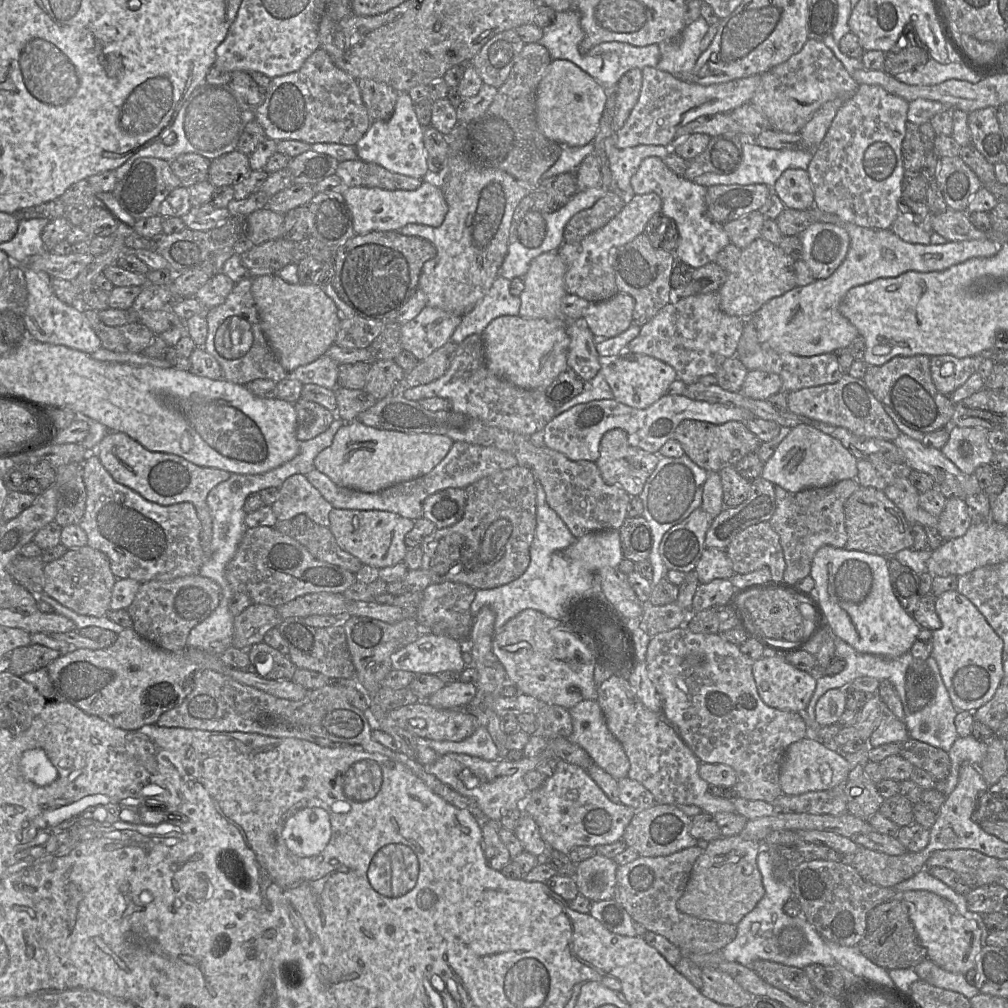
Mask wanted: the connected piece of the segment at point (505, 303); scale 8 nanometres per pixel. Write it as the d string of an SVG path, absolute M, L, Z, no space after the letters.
M497 276L488 293L474 306L474 308L462 316L462 320L453 331L451 341L456 344L461 343L466 337L472 334L481 335L487 325L500 316L517 316L520 309L519 296L513 296L509 291L510 280L502 276Z

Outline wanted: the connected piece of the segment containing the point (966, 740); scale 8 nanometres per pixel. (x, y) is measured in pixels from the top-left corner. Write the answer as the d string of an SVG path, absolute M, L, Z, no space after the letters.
M972 735L958 737L948 751L951 760L951 771L946 779L943 794L947 797L957 786L959 769L963 762L969 762L979 768L986 756L988 745L976 740Z

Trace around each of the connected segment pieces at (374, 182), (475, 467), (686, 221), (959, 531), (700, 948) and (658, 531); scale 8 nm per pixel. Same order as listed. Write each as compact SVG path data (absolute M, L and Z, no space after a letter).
M366 163L363 166L363 185L378 187L385 190L408 190L419 188L423 179L405 176L391 172L375 163Z
M456 441L448 454L429 473L418 478L401 482L374 493L336 485L328 476L313 469L305 476L332 507L354 510L382 510L397 513L412 520L423 517L422 503L429 495L447 488L465 489L474 482L495 472L518 465L517 459L509 452L493 446L479 446Z
M658 157L645 158L631 177L631 187L637 195L657 194L662 201L661 213L672 219L679 232L678 245L674 252L677 261L697 269L715 262L717 254L730 244L722 224L713 222L707 215L707 188L677 176Z
M960 498L947 499L938 517L937 531L944 541L949 541L965 535L971 524L965 501Z
M698 841L698 845L683 849L668 856L638 857L634 861L618 865L616 871L616 885L613 899L627 911L631 918L650 932L666 938L670 943L678 947L683 954L709 954L719 952L727 944L732 942L737 935L737 926L718 923L712 920L703 920L684 914L677 908L677 901L683 895L688 883L694 862L704 851L704 844Z
M684 454L679 458L660 457L644 485L639 497L643 504L642 517L647 521L652 532L652 549L648 559L653 568L652 589L661 579L667 577L668 572L659 553L662 538L669 529L685 520L695 509L701 508L706 478L707 471Z

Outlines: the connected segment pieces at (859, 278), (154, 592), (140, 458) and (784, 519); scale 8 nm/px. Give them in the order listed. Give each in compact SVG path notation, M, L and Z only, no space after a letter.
M816 206L806 210L814 217L815 222L830 223L846 230L850 238L849 250L836 271L826 279L815 280L806 286L796 286L781 296L774 297L756 311L750 319L757 330L758 341L776 352L790 353L797 356L811 357L833 353L840 348L848 348L859 336L858 329L840 313L840 304L846 293L855 286L870 283L878 278L897 277L908 271L933 272L943 271L971 258L994 256L999 246L990 239L968 241L949 241L940 245L912 244L901 240L890 229L870 229L841 220L834 214L821 211Z
M200 574L176 578L171 581L150 580L142 583L127 611L133 621L133 629L159 648L181 652L187 646L187 638L193 627L204 621L219 605L222 590L210 578Z
M109 431L105 435L95 453L116 482L136 491L146 500L162 506L192 503L201 522L200 544L206 553L212 541L212 517L207 505L207 495L232 473L218 468L200 467L174 454L149 451L127 434L115 431Z
M847 479L821 488L809 488L796 493L775 486L776 509L769 520L777 533L785 560L783 583L795 583L810 575L811 564L816 551L822 546L845 548L847 532L845 528L844 504L858 489L857 479Z

